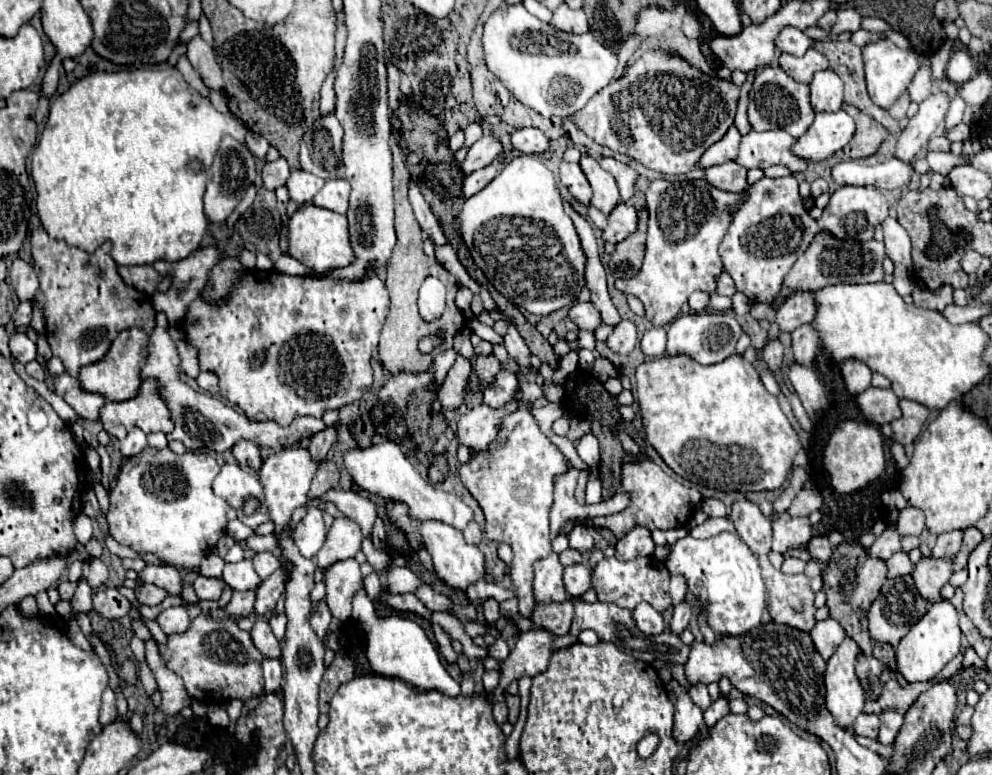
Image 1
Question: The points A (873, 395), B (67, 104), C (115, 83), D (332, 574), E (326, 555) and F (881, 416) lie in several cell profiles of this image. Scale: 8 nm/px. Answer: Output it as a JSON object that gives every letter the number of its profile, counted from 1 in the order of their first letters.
{"A":1,"B":2,"C":2,"D":3,"E":4,"F":1}

